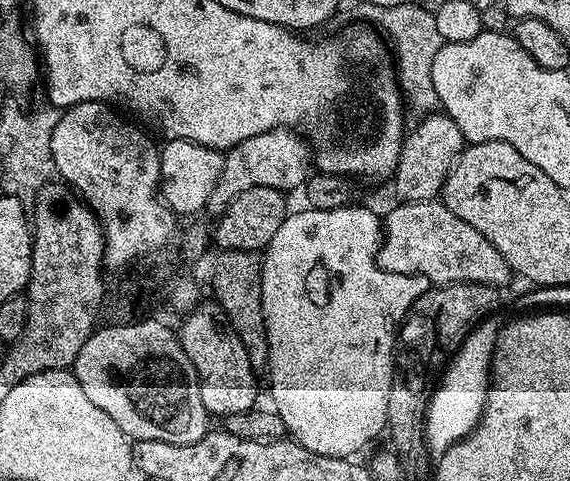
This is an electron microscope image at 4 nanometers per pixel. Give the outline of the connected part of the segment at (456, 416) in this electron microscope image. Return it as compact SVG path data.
M496 318L481 320L443 369L432 393L432 401L428 404L428 417L424 423L426 452L429 452L432 458L446 454L450 446L454 446L476 429L480 415L484 413L484 403L488 400L492 355L501 327L501 321L496 321Z

